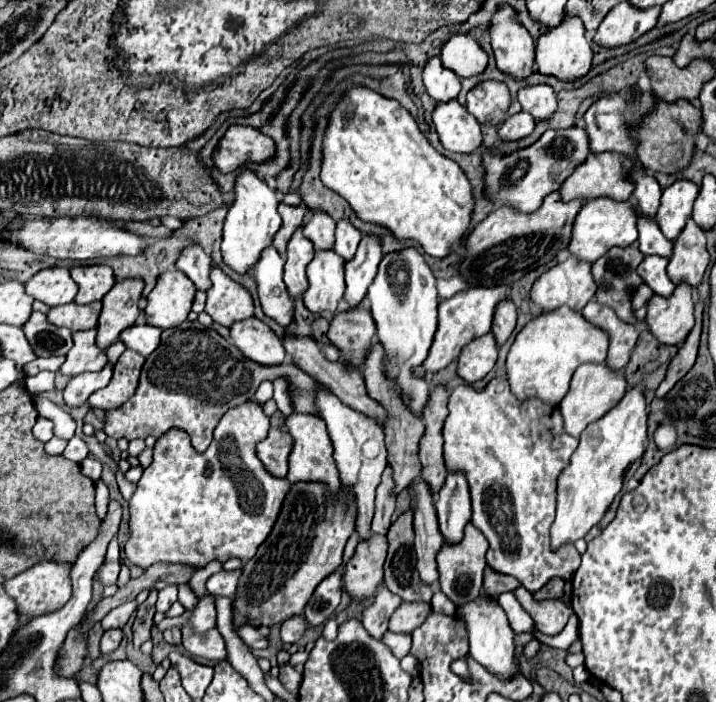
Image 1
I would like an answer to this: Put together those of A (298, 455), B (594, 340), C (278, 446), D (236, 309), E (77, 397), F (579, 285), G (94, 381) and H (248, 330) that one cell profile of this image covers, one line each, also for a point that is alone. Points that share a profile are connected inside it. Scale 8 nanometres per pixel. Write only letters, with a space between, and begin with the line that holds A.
A
B
C
D
E G
F
H

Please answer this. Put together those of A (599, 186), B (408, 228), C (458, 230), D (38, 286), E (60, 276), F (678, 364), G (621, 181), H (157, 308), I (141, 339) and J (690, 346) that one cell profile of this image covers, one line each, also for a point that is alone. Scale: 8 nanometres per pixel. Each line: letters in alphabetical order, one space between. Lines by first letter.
A G
B C
D E
F J
H
I

